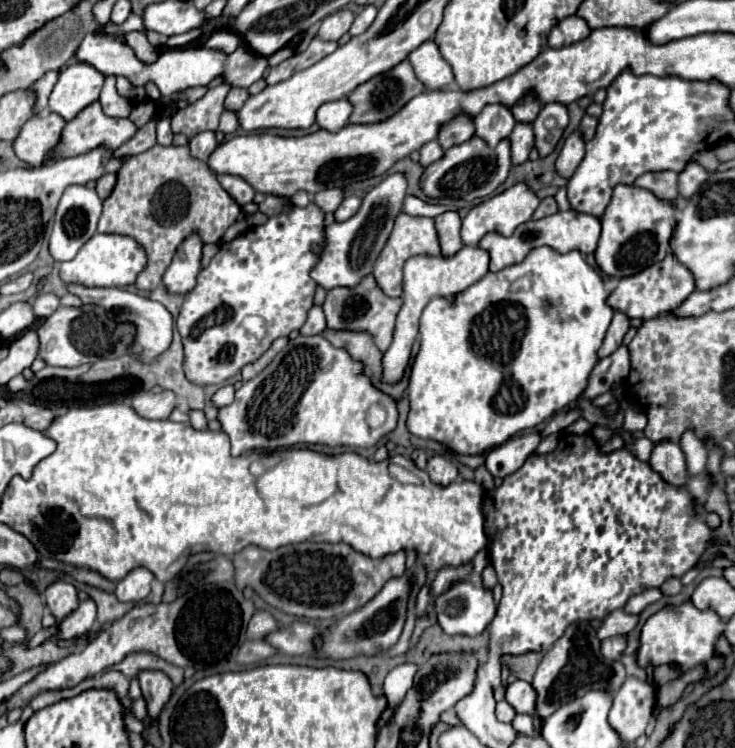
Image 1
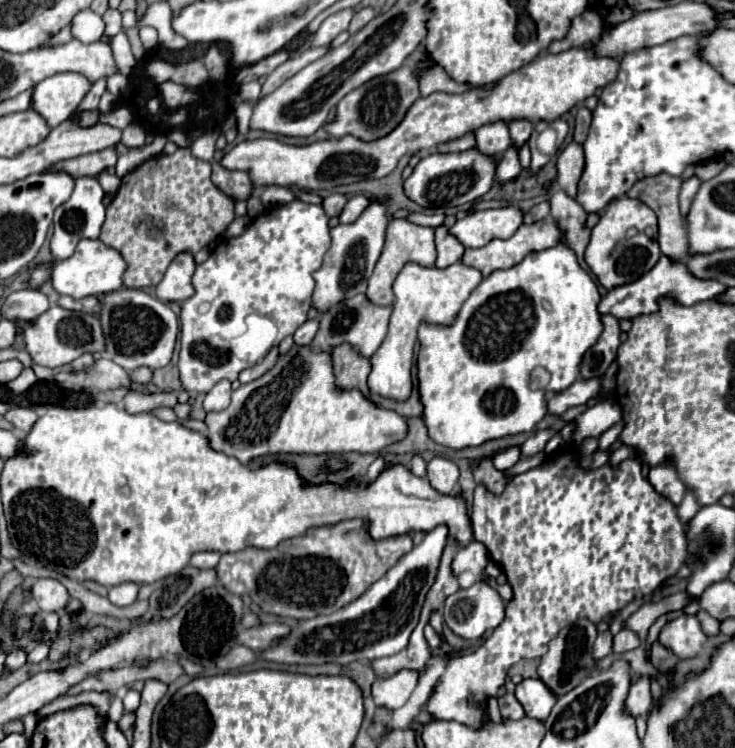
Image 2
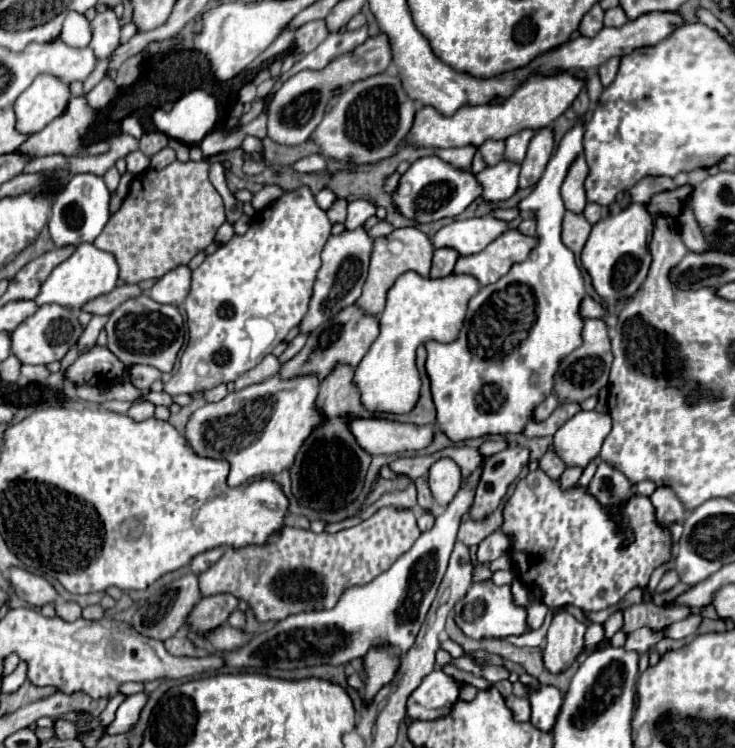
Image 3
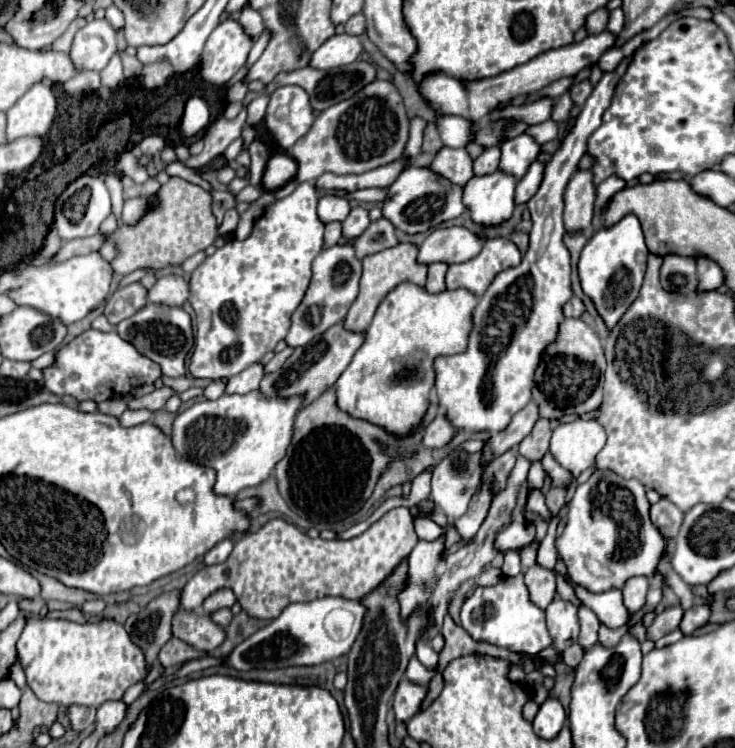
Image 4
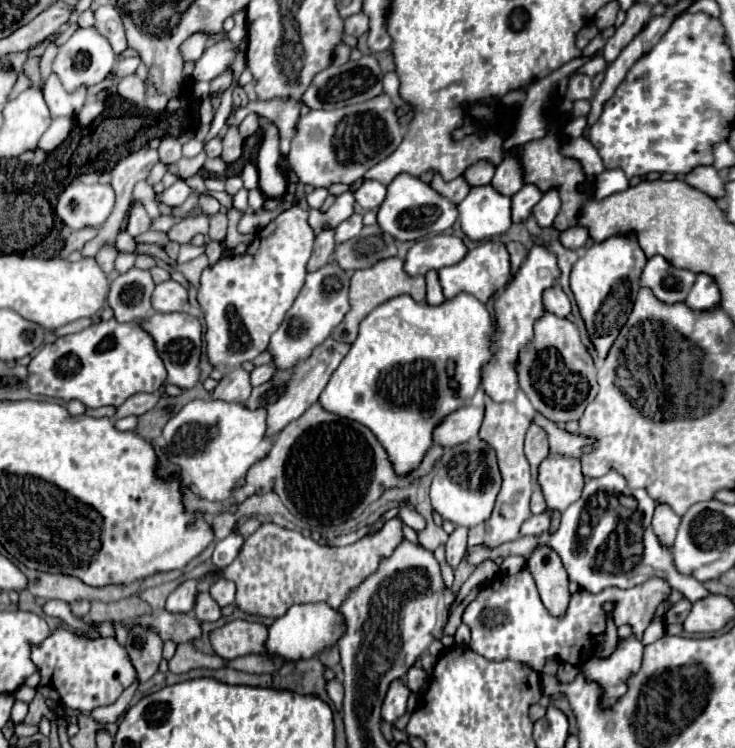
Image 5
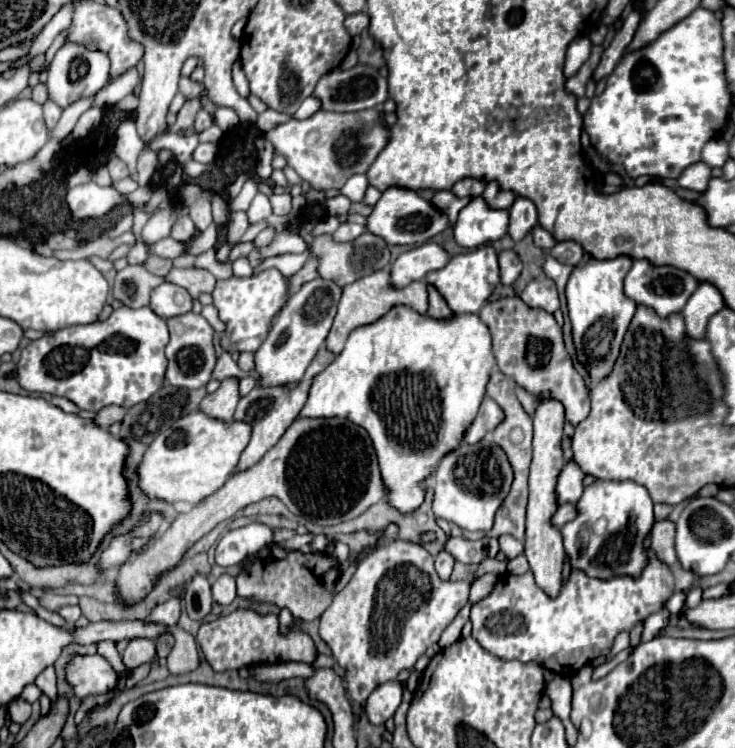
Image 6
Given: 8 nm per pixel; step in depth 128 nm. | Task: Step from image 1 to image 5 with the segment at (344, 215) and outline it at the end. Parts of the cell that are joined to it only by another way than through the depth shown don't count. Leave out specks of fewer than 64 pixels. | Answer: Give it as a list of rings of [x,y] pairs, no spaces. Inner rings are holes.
[[[352,214],[348,220],[344,220],[340,226],[336,226],[336,242],[342,244],[342,242],[358,236],[362,228],[364,228],[362,216],[360,214]]]

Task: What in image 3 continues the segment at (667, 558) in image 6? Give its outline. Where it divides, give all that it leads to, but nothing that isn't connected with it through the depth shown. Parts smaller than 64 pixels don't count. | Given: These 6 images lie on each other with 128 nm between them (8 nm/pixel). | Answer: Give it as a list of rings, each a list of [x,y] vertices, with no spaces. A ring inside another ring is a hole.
[[[668,486],[656,488],[656,492],[650,496],[650,500],[656,506],[658,524],[670,526],[670,524],[682,522],[686,518],[686,510],[672,488],[668,488]]]

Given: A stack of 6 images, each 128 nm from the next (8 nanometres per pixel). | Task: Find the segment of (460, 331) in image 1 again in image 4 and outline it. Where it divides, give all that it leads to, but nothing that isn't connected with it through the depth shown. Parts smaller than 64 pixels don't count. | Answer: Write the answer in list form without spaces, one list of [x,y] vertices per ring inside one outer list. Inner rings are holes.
[[[626,58],[614,72],[602,76],[560,148],[554,152],[550,162],[546,162],[542,184],[526,204],[534,222],[528,252],[524,254],[522,264],[500,272],[480,296],[474,308],[474,328],[466,352],[456,356],[438,356],[434,360],[434,388],[438,404],[446,408],[446,418],[456,430],[502,432],[508,428],[512,416],[532,400],[532,376],[536,374],[540,356],[544,356],[544,348],[556,340],[556,332],[564,322],[564,304],[574,296],[570,284],[570,252],[562,242],[562,234],[566,232],[562,222],[562,194],[586,154],[588,136],[602,122],[614,86],[624,74],[628,62],[630,58]]]

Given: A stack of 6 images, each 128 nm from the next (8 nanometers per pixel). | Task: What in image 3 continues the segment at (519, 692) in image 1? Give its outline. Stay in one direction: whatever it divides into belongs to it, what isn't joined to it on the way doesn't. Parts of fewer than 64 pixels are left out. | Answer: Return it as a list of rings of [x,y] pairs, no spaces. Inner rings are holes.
[[[530,686],[528,700],[532,706],[532,724],[548,732],[560,710],[562,692],[556,686]]]

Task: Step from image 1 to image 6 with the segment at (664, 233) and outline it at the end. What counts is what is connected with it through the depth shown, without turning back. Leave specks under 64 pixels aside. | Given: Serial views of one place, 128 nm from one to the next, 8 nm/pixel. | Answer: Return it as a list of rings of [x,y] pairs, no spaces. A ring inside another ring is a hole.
[[[624,254],[612,260],[590,258],[586,264],[580,264],[572,270],[572,276],[566,284],[566,300],[568,300],[568,312],[572,320],[572,334],[578,350],[578,360],[588,366],[590,376],[596,380],[604,378],[612,370],[626,328],[636,310],[636,304],[632,304],[632,300],[624,296],[624,288],[622,288],[624,276],[628,274],[630,266],[632,266],[632,258]]]

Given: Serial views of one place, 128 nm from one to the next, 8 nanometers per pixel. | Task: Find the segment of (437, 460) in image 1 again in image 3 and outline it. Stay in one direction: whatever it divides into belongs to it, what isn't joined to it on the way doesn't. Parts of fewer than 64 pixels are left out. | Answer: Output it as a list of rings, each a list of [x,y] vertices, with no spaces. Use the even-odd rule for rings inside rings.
[[[440,458],[438,462],[434,462],[430,466],[428,482],[430,482],[434,502],[444,508],[444,506],[448,506],[452,502],[452,498],[460,490],[460,482],[462,482],[460,468],[456,466],[454,460]]]

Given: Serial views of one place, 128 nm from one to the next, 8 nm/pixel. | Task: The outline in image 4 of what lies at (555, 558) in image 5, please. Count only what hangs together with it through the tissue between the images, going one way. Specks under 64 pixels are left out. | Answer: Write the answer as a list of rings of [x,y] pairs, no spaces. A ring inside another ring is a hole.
[[[556,598],[546,608],[546,624],[552,636],[552,646],[558,652],[564,652],[570,644],[578,640],[580,622],[578,622],[578,608],[574,604]]]

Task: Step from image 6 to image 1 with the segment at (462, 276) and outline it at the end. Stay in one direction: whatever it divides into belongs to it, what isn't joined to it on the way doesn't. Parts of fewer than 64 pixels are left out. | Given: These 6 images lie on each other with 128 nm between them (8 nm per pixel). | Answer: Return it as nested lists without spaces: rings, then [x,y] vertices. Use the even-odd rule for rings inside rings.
[[[568,210],[568,212],[556,212],[542,220],[528,220],[524,224],[520,224],[512,236],[500,236],[498,232],[490,232],[480,240],[478,246],[482,246],[484,250],[490,252],[490,270],[498,272],[506,266],[520,264],[528,256],[528,252],[538,246],[550,246],[558,252],[568,252],[568,250],[576,248],[584,254],[594,254],[598,238],[600,238],[600,220],[596,216]]]

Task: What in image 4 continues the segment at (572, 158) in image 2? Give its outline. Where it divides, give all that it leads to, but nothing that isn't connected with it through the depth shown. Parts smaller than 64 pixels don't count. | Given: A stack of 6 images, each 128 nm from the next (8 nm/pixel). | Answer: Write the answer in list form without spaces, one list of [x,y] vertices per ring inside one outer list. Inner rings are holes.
[[[576,170],[564,192],[564,226],[568,232],[586,230],[594,216],[596,190],[590,170]]]

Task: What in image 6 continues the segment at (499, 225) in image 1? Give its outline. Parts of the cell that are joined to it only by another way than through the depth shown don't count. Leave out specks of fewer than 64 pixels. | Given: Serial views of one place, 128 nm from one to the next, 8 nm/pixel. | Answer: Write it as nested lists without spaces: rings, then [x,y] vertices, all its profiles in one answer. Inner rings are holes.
[[[426,242],[416,248],[410,248],[404,254],[400,254],[396,258],[396,262],[392,262],[392,266],[390,266],[392,286],[404,288],[410,282],[424,280],[428,272],[444,268],[450,258],[452,256],[436,242]]]

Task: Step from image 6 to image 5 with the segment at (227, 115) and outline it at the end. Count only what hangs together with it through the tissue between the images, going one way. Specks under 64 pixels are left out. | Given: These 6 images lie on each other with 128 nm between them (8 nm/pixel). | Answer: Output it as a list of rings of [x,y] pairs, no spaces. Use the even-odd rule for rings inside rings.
[[[272,98],[268,102],[264,100],[256,100],[250,102],[246,108],[240,108],[234,118],[228,118],[228,124],[240,124],[242,118],[248,112],[256,112],[262,118],[266,118],[268,122],[278,126],[280,132],[280,152],[286,156],[290,150],[290,142],[296,136],[296,124],[300,120],[300,108],[302,108],[302,100],[296,98]]]

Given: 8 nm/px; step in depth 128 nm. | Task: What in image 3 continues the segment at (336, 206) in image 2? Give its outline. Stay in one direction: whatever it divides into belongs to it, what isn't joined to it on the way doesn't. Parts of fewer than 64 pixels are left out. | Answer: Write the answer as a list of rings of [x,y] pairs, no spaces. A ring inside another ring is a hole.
[[[338,198],[338,200],[330,206],[330,210],[328,210],[328,218],[330,218],[332,224],[336,224],[336,222],[344,222],[344,220],[346,220],[346,206],[348,206],[348,202],[346,202],[344,198]]]

